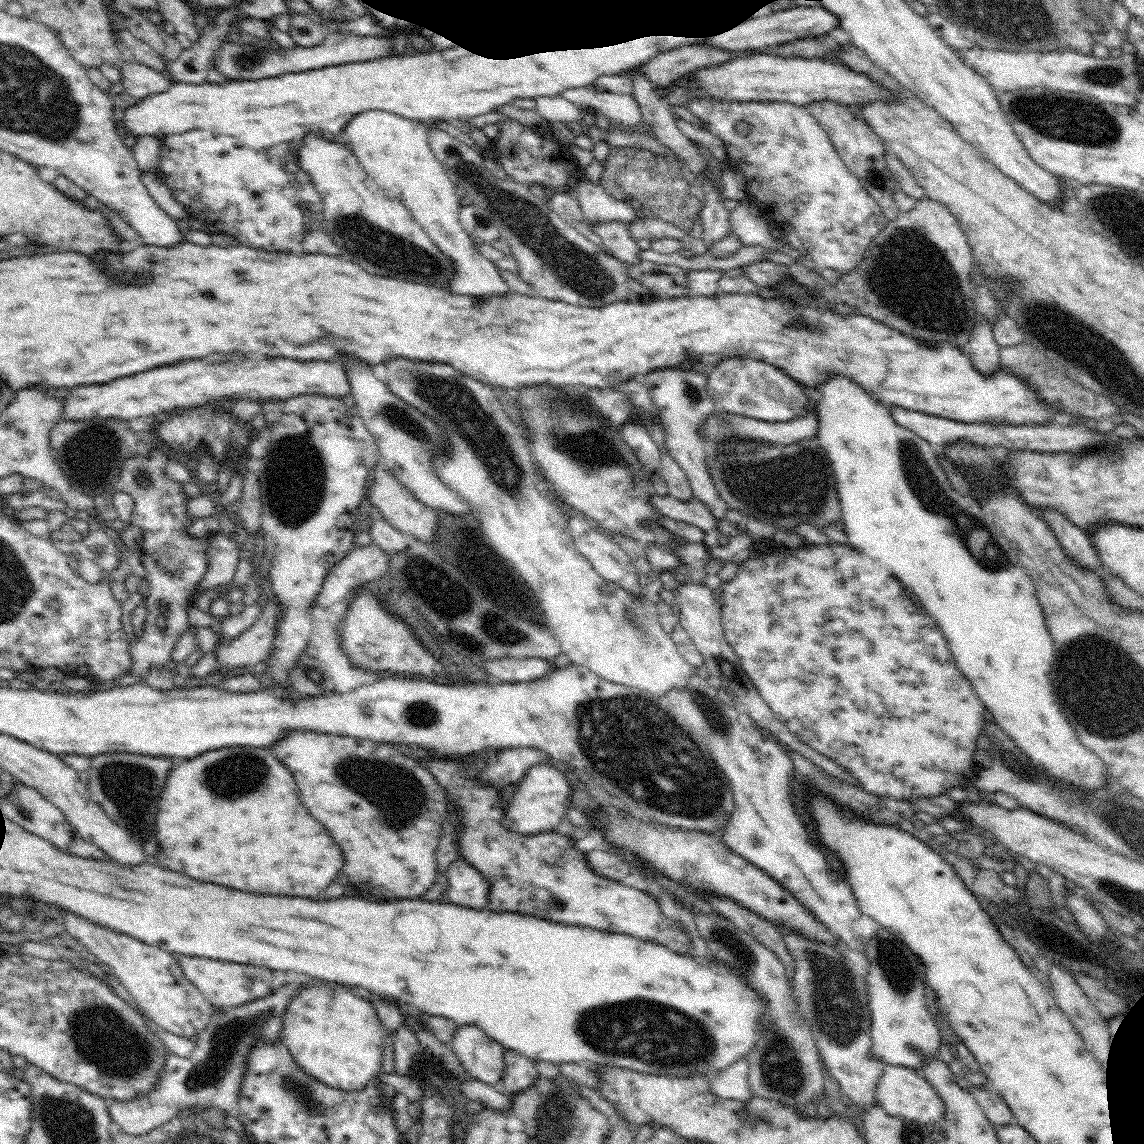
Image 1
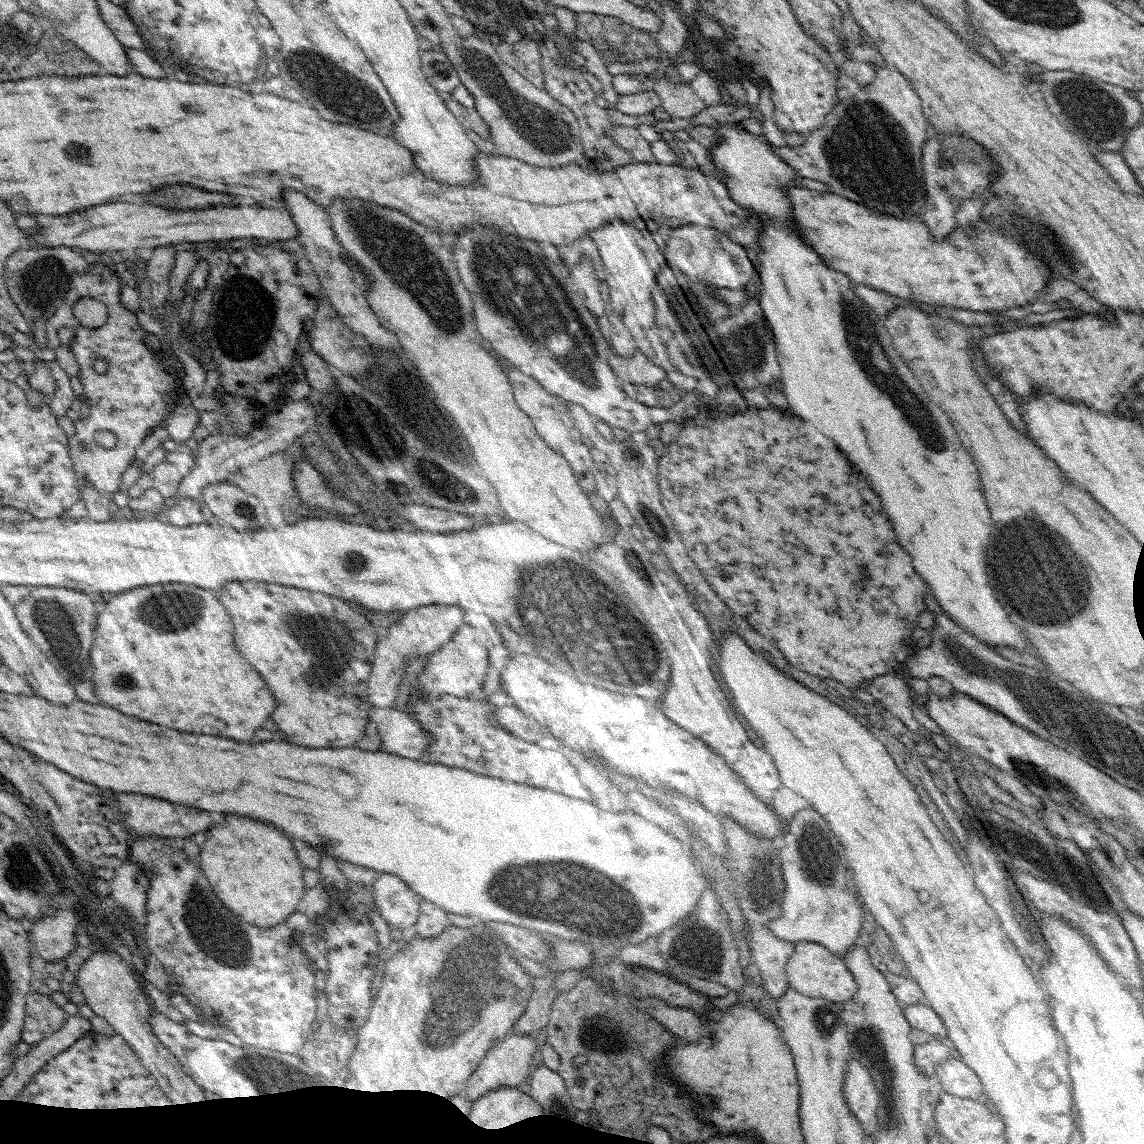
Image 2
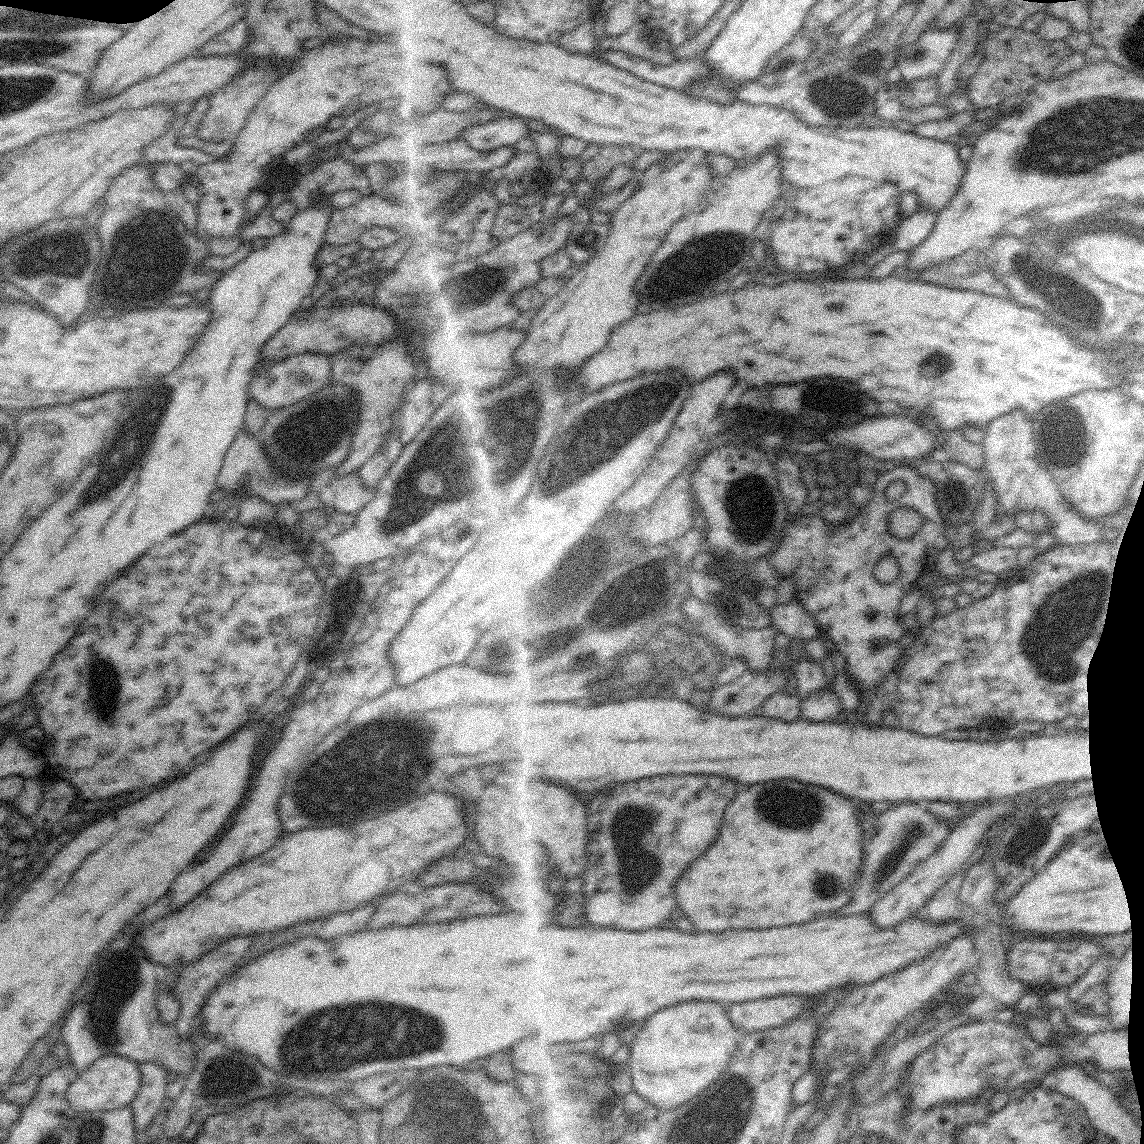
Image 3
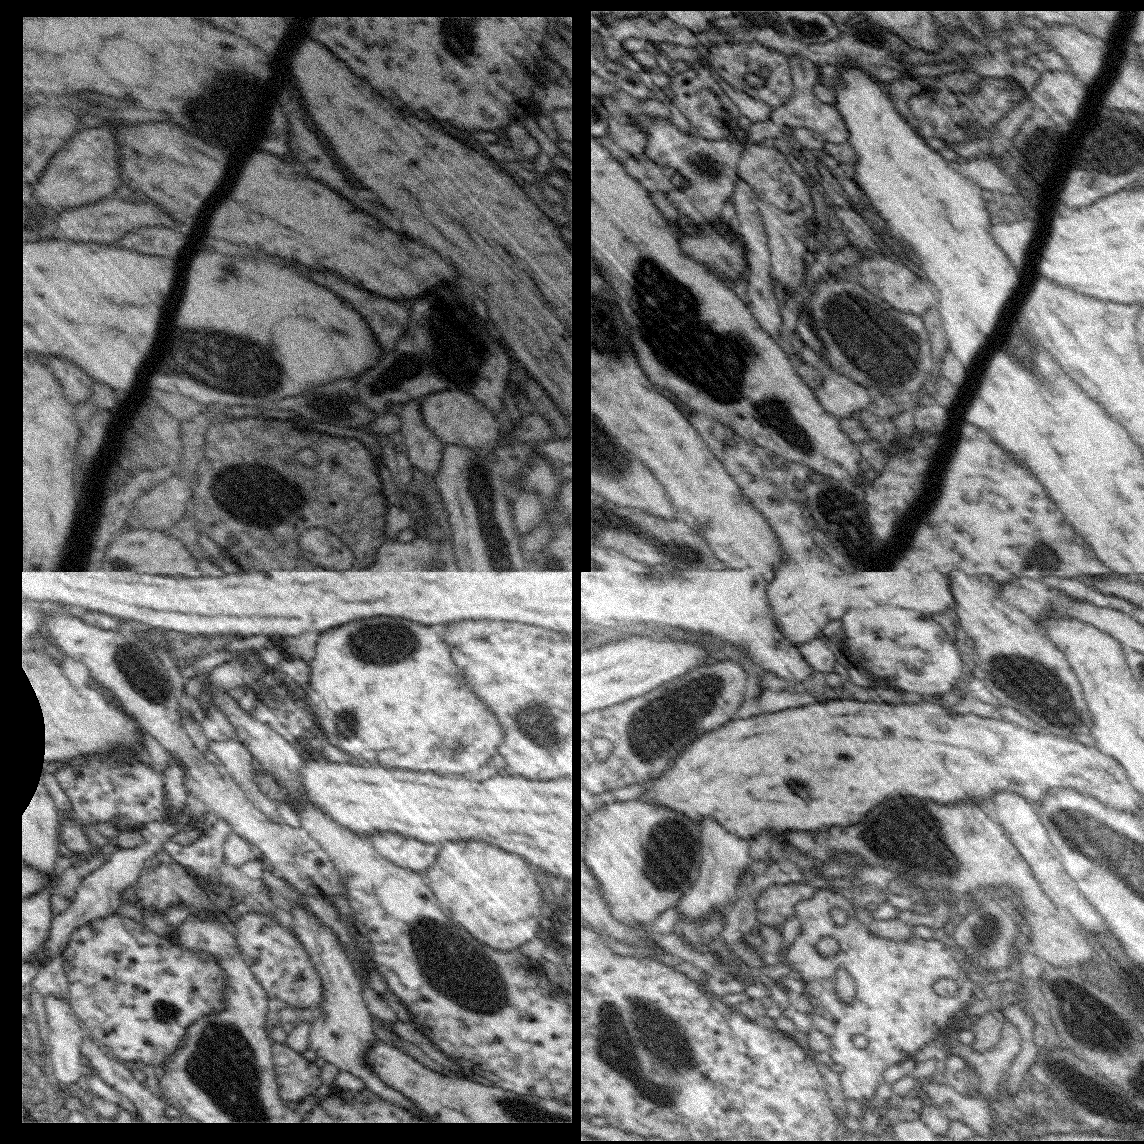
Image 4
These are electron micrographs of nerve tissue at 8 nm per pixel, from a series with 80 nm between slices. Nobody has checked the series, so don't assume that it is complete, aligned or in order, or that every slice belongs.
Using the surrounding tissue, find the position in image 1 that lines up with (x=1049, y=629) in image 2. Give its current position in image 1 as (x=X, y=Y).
(x=1128, y=750)

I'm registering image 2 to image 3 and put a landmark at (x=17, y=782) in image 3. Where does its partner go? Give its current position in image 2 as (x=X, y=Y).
(x=950, y=694)

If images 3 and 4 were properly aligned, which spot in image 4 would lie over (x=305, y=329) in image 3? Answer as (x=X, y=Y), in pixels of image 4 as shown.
(x=867, y=227)

